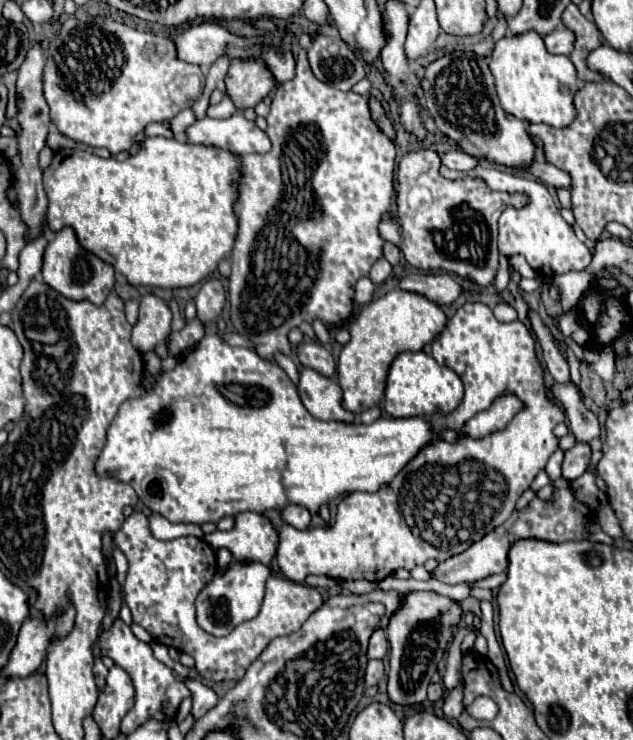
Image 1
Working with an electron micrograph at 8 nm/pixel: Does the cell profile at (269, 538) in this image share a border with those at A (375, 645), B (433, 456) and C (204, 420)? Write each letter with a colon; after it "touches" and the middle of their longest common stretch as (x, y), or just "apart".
A: apart
B: touches (278, 539)
C: touches (250, 510)

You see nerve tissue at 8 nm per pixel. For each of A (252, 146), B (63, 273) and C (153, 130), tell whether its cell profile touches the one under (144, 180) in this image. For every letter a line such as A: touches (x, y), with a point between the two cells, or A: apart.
A: touches (214, 146)
B: touches (86, 248)
C: touches (155, 136)

